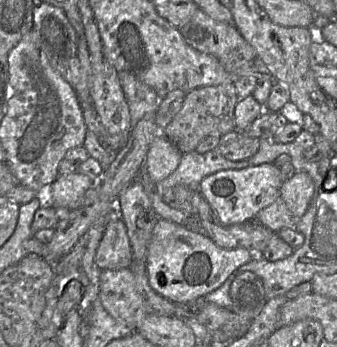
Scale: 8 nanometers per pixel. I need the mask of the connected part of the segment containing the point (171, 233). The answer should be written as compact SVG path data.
M159 218L148 244L147 273L150 285L172 302L187 302L220 287L241 265L257 254L244 247L223 248L208 236Z

